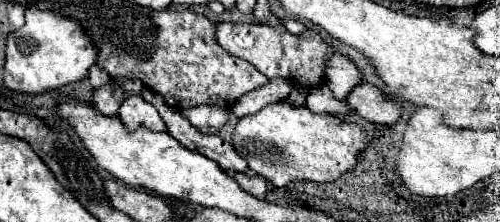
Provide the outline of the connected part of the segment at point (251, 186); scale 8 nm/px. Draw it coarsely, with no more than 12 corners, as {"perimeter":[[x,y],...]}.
{"perimeter":[[235,175],[243,191],[265,199],[267,181],[259,175]]}

